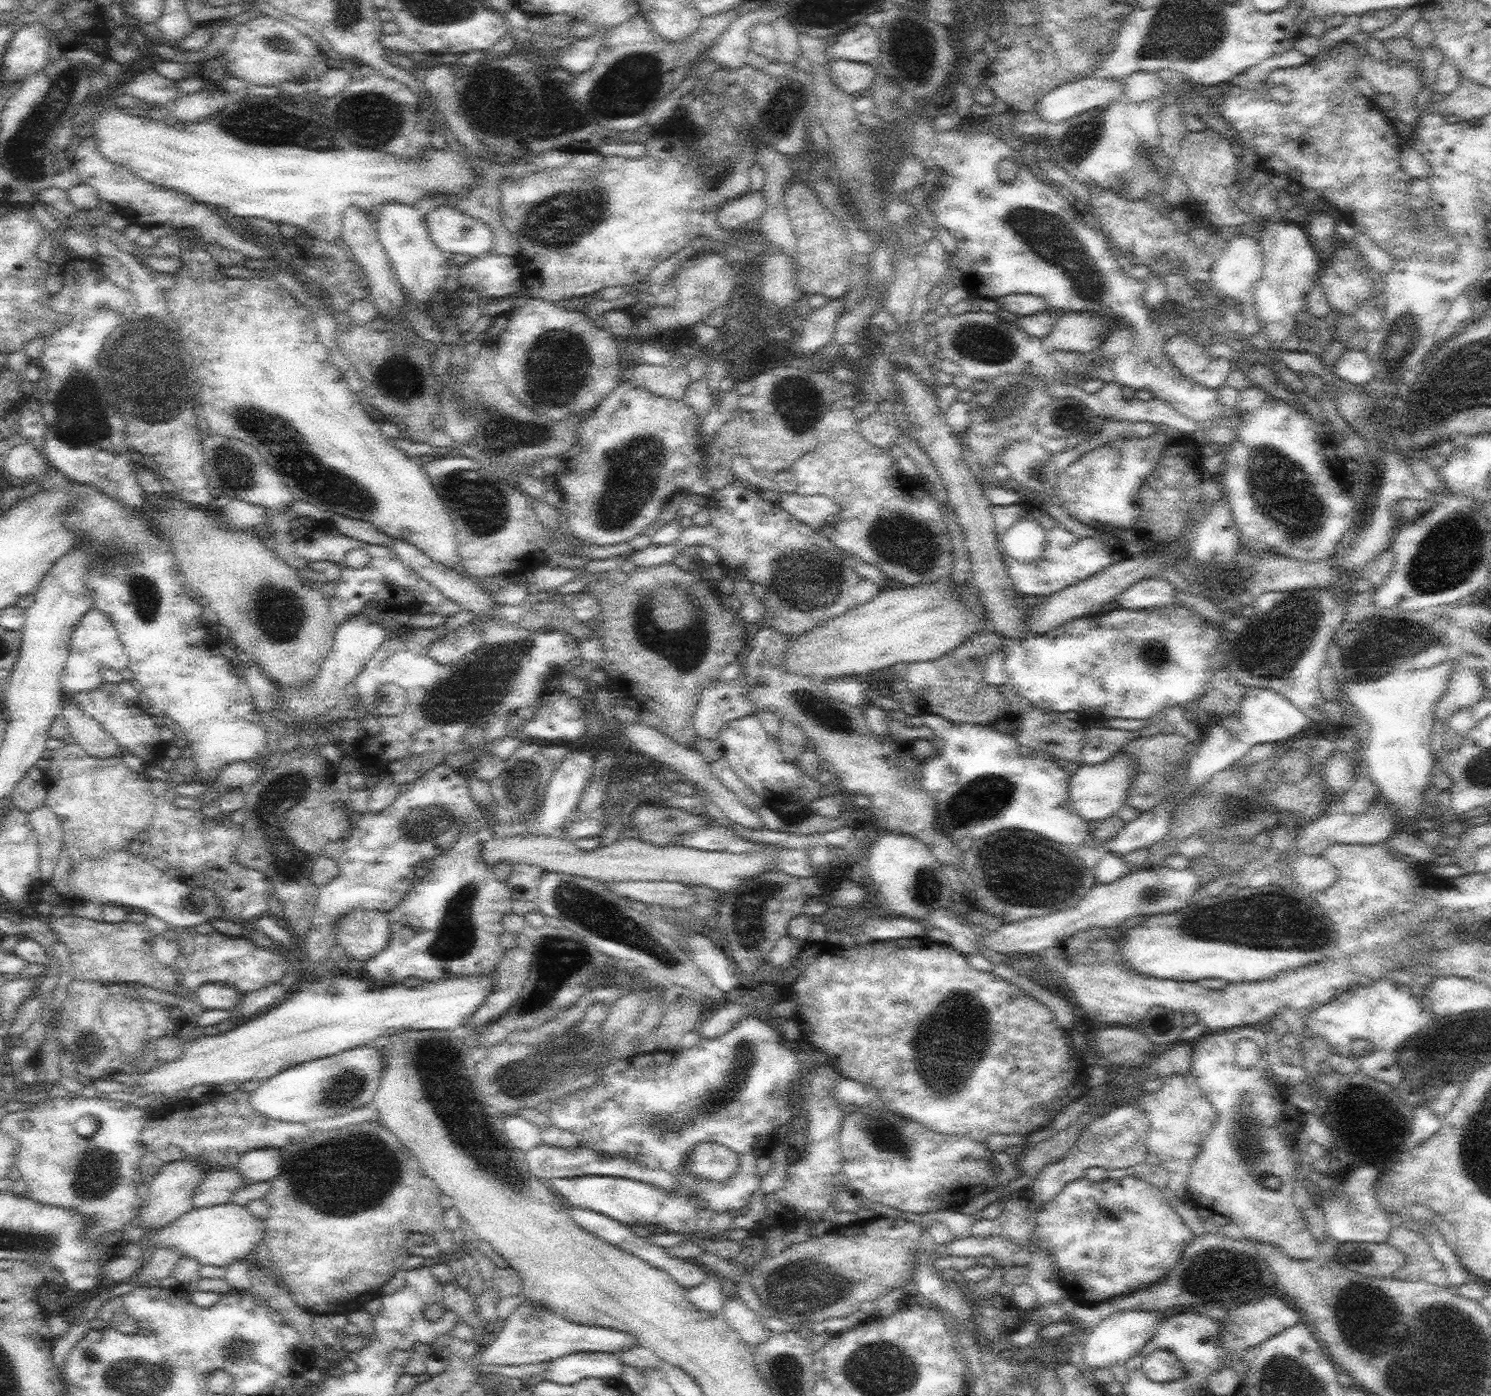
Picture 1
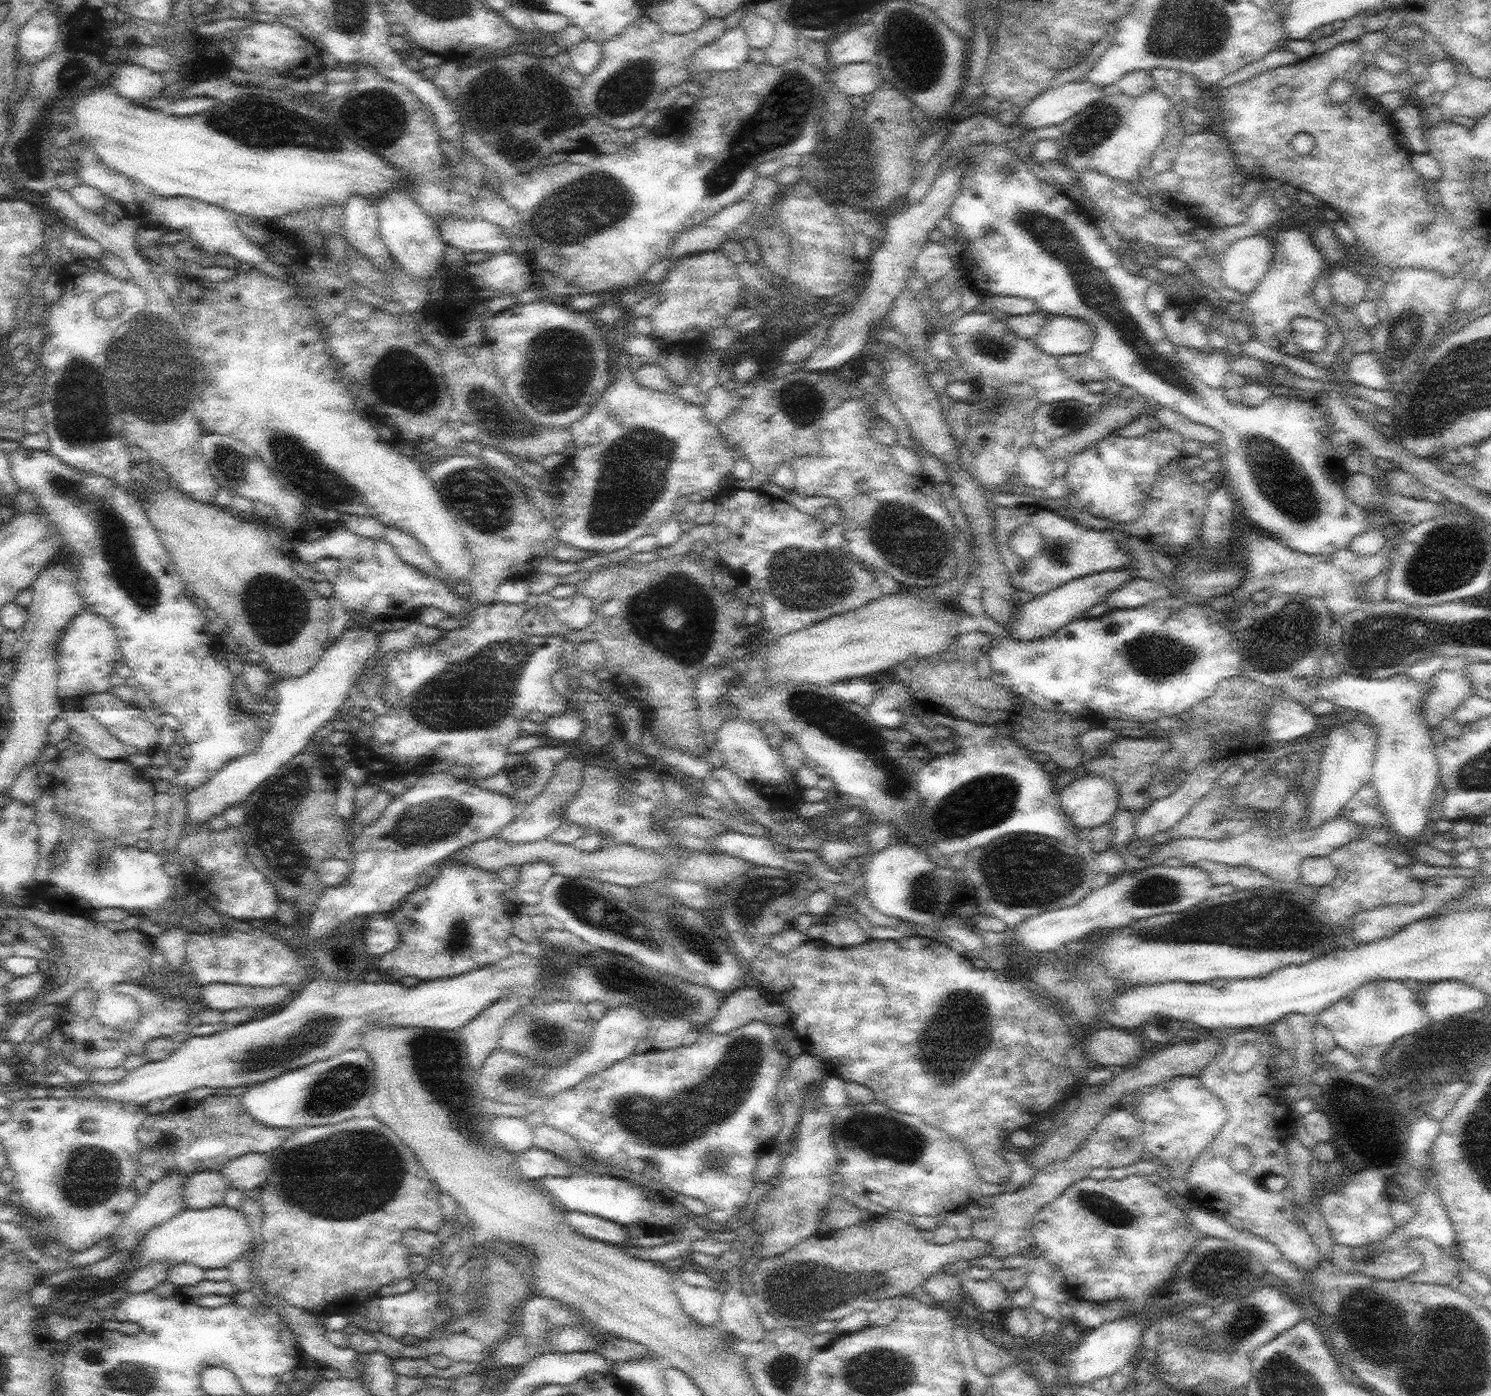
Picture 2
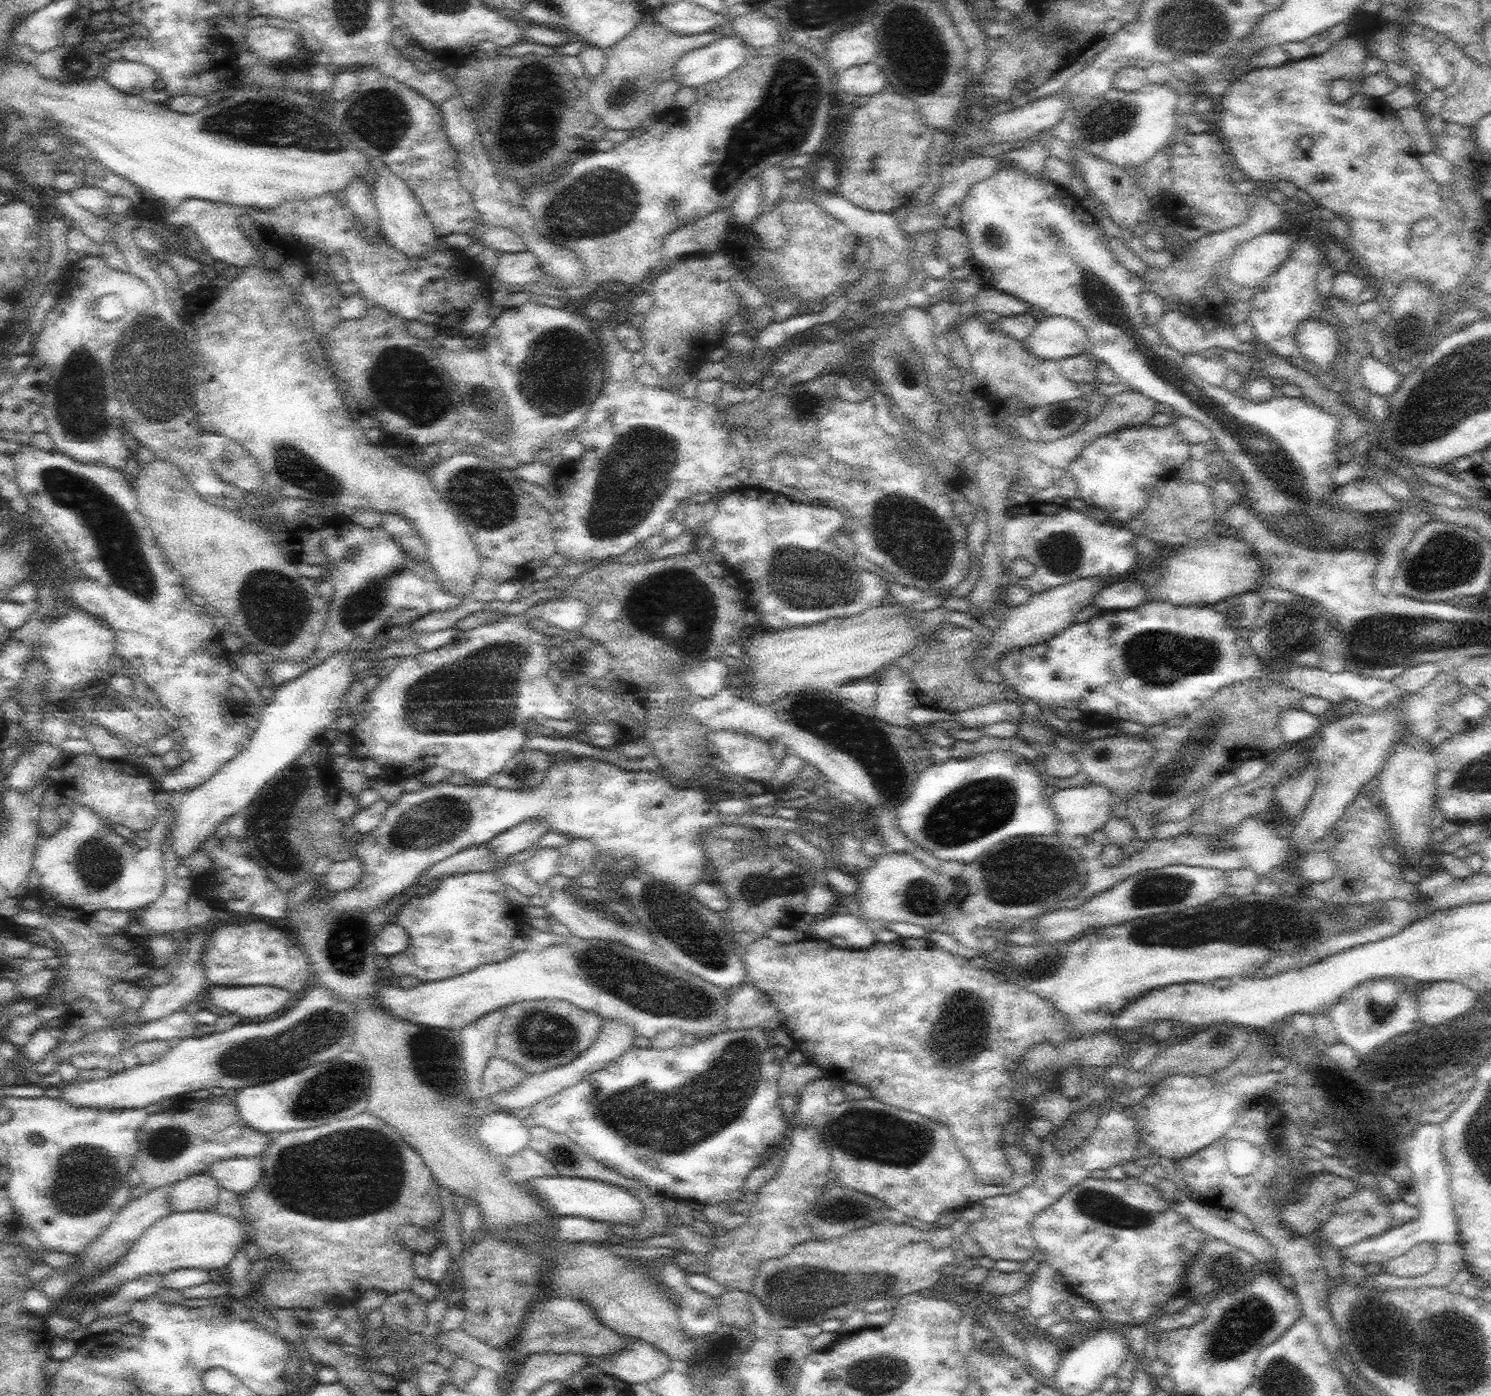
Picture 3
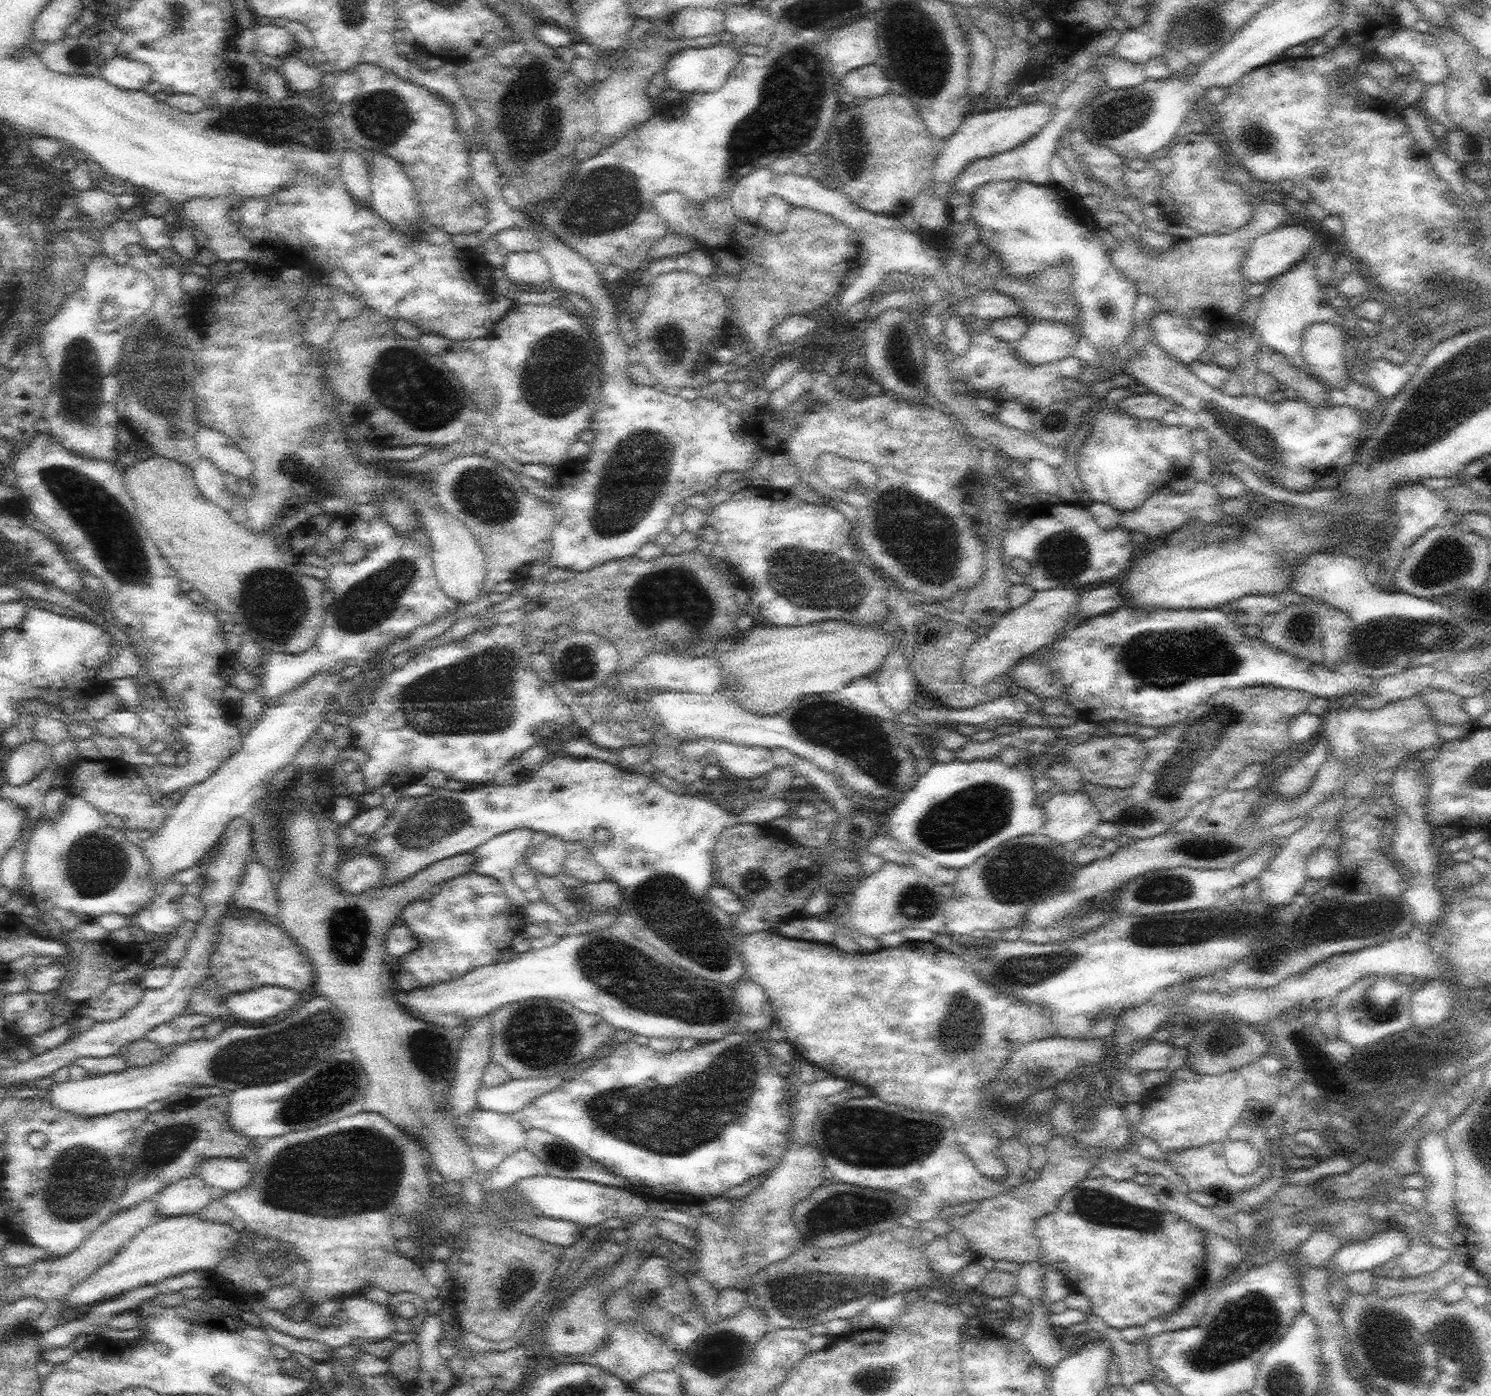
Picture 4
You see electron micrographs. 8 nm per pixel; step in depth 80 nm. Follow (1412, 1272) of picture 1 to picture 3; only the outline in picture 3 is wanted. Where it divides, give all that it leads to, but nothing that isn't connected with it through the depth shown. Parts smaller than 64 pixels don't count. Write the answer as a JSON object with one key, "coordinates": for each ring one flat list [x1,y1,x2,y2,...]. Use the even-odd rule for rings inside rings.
{"coordinates":[[1460,1240,1452,1244,1435,1243,1436,1266,1422,1275,1420,1286,1441,1287,1454,1282,1454,1277,1465,1268,1463,1246]]}

